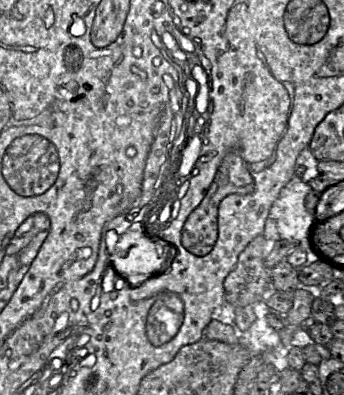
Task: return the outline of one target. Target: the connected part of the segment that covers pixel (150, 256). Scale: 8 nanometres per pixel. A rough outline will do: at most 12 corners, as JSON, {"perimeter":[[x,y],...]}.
{"perimeter":[[141,223],[110,236],[110,261],[124,277],[157,273],[162,238]]}

